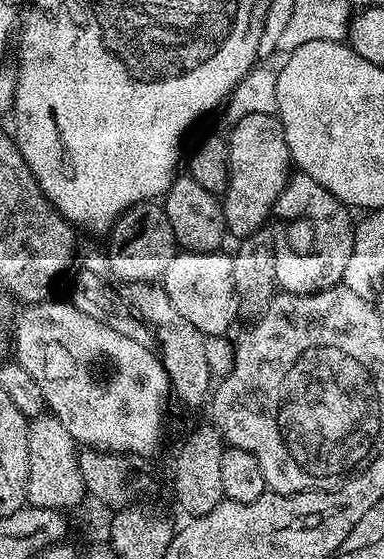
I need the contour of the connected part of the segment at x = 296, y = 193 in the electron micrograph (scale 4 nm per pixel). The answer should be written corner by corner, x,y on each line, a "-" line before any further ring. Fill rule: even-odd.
298,171
290,175
285,189
279,194
277,205
273,208
275,219
271,224
274,238
276,287
280,291
309,296
313,292
322,292
341,284
343,270
346,269
346,263
350,261
353,244
355,220
349,215
351,215
350,209
342,204
339,198
331,195
326,188
319,186
319,182
312,180
306,172

